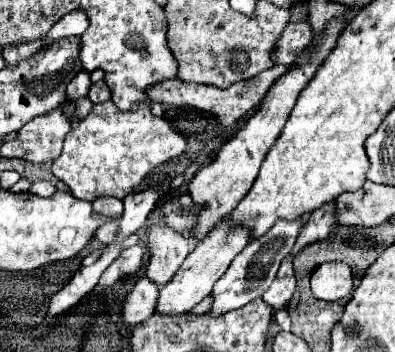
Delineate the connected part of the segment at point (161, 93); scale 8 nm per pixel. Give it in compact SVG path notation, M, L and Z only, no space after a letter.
M274 66L266 72L260 72L256 78L250 78L246 82L236 82L232 84L230 88L214 88L214 86L202 86L202 84L186 84L186 82L180 82L180 80L172 80L172 82L162 82L160 86L152 86L152 90L148 90L148 94L152 96L154 102L160 102L160 104L166 104L166 106L190 106L190 108L196 108L196 110L202 110L210 116L214 116L220 126L230 126L234 124L236 120L240 120L246 112L250 112L252 108L256 108L266 92L270 90L270 86L276 82L276 78L280 78L284 72L288 72L290 66Z

